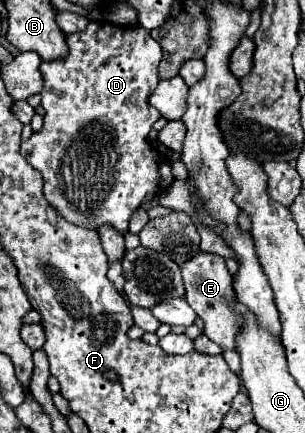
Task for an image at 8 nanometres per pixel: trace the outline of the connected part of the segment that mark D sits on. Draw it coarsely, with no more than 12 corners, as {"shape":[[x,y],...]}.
{"shape":[[91,22],[41,62],[21,154],[69,222],[125,234],[173,182],[161,46]]}

